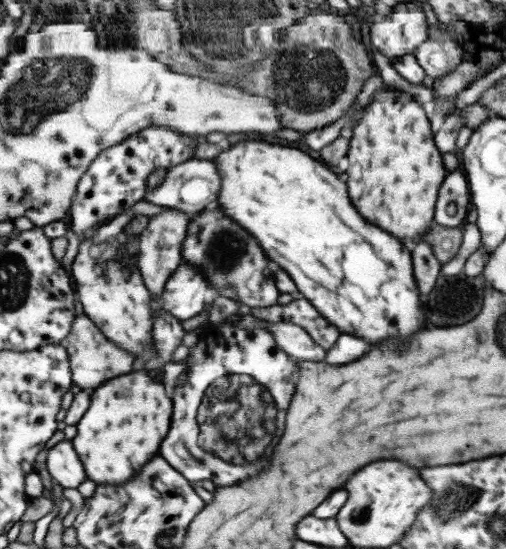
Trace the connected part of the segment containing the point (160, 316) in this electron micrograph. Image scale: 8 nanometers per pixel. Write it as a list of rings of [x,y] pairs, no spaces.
[[[165,307],[154,313],[154,339],[161,363],[171,362],[171,355],[183,343],[185,333],[181,319],[175,317]]]

